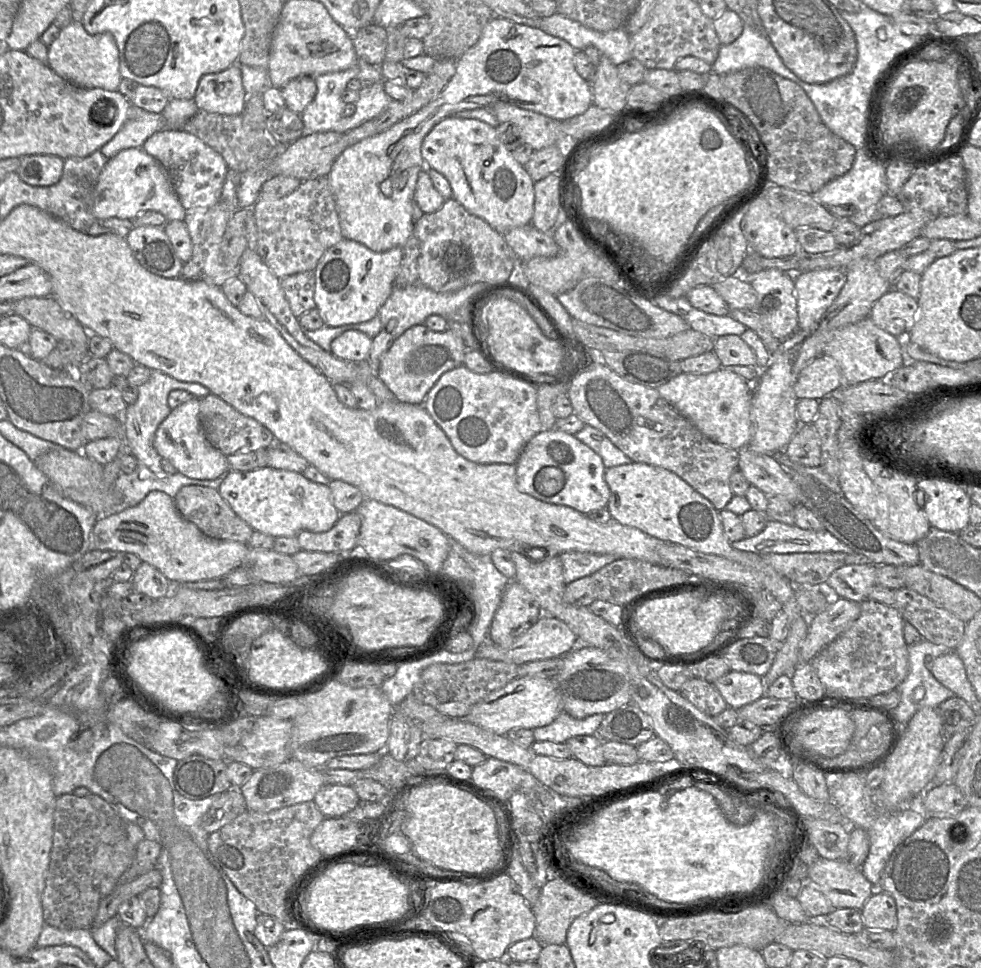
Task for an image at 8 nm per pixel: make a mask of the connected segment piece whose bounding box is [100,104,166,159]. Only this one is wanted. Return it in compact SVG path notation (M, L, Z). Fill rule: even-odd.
M131 104L127 121L100 151L110 159L124 149L142 147L147 138L165 127L161 113L147 112Z

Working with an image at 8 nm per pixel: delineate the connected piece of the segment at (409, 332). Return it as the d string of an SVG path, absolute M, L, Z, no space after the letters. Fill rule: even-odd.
M424 324L407 329L395 339L380 360L377 377L392 392L395 399L409 404L423 405L425 398L440 376L463 365L465 345L452 330L435 332Z

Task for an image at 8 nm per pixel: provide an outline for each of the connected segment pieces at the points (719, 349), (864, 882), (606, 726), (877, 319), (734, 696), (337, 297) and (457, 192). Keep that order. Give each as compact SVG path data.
M724 335L715 339L713 352L722 367L756 366L754 351L738 335Z
M819 857L808 869L808 883L814 885L827 898L834 909L861 910L876 887L863 875L861 868L852 867L847 861L828 860Z
M633 703L605 714L596 735L602 741L616 741L633 746L655 736L651 718Z
M891 288L872 306L869 318L882 330L904 338L915 323L917 299Z
M730 670L713 682L728 707L739 709L766 694L764 679L758 675Z
M343 238L328 248L315 269L314 301L324 326L338 327L371 320L392 293L403 248L374 252L363 244Z
M445 117L424 137L421 155L426 168L435 169L448 180L452 198L497 232L531 223L534 181L498 139L495 127L476 119Z

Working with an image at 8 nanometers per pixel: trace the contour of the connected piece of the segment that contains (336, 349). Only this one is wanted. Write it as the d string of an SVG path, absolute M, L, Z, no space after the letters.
M348 330L331 342L330 352L345 361L360 362L368 359L372 339L358 330Z

